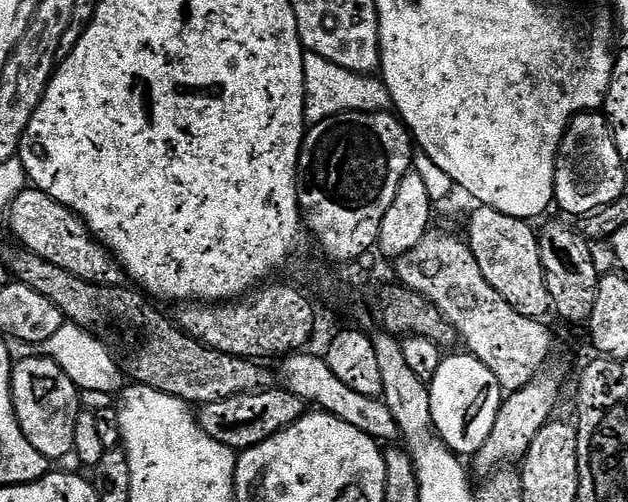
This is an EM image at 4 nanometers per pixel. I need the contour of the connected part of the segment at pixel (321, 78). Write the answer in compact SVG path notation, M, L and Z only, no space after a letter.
M317 54L304 56L304 120L315 124L338 114L379 114L392 106L390 92L379 77L355 74Z

